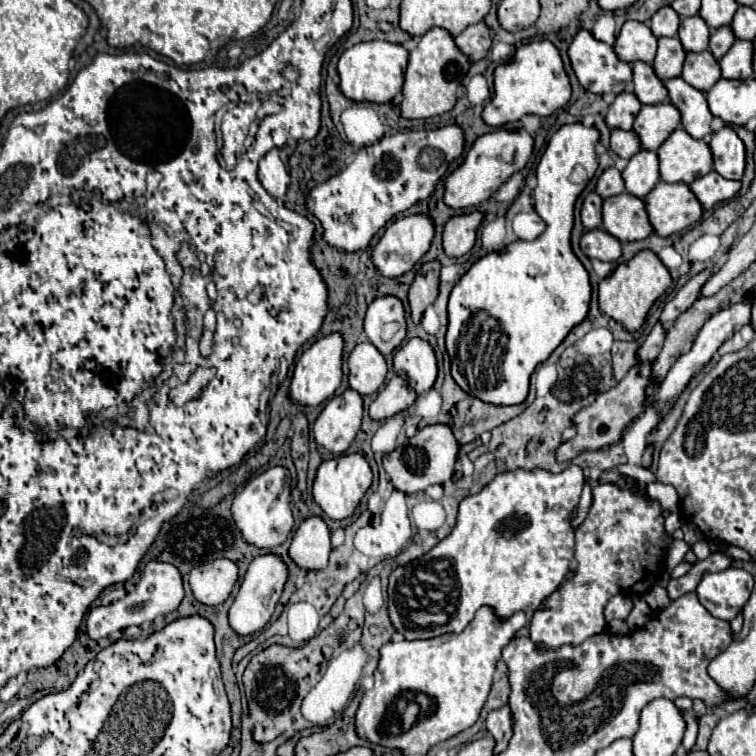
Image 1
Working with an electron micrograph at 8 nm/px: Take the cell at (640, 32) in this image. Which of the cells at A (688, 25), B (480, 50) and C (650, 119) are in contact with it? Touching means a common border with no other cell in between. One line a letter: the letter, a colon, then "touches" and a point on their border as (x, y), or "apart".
A: apart
B: apart
C: apart

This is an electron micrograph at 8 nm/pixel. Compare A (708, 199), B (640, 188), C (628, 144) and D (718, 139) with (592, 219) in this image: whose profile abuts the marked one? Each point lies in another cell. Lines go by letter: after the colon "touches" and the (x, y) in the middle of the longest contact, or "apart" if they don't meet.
A: apart
B: apart
C: apart
D: apart

